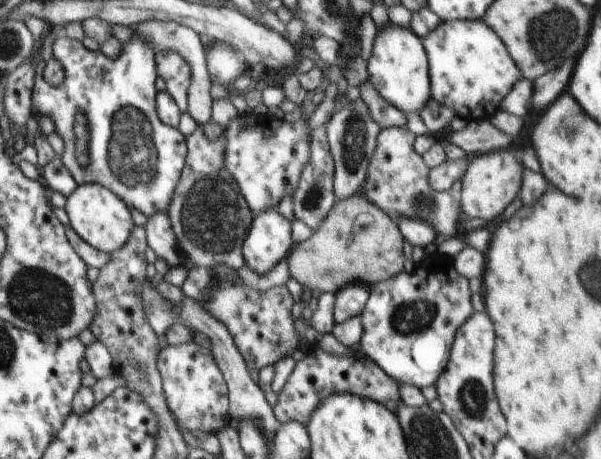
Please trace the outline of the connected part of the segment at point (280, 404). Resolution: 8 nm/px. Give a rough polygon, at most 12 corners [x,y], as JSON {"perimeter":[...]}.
{"perimeter":[[311,342],[272,409],[307,426],[331,394],[394,413],[399,382],[367,354],[340,357]]}

